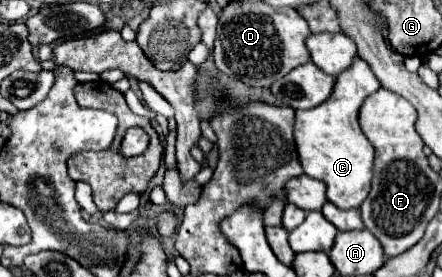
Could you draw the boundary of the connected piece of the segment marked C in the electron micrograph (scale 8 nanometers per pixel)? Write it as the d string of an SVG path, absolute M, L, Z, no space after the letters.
M354 57L352 65L336 77L336 85L330 97L308 111L296 111L294 143L298 145L298 159L308 177L326 183L326 197L340 209L358 209L370 191L374 147L364 137L358 125L358 109L362 101L380 89L378 79L370 71L370 65Z

